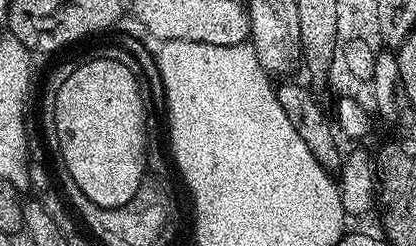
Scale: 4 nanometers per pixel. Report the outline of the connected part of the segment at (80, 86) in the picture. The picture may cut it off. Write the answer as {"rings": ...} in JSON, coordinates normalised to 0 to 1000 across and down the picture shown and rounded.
{"rings":[[[216,240],[216,272],[197,272],[197,289],[188,289],[188,305],[178,305],[178,321],[168,321],[159,354],[149,354],[149,386],[139,386],[135,602],[149,626],[147,675],[159,683],[173,732],[190,756],[192,785],[202,785],[212,817],[243,841],[286,841],[327,801],[356,695],[351,435],[356,439],[356,419],[327,289],[286,248],[224,256]]]}

